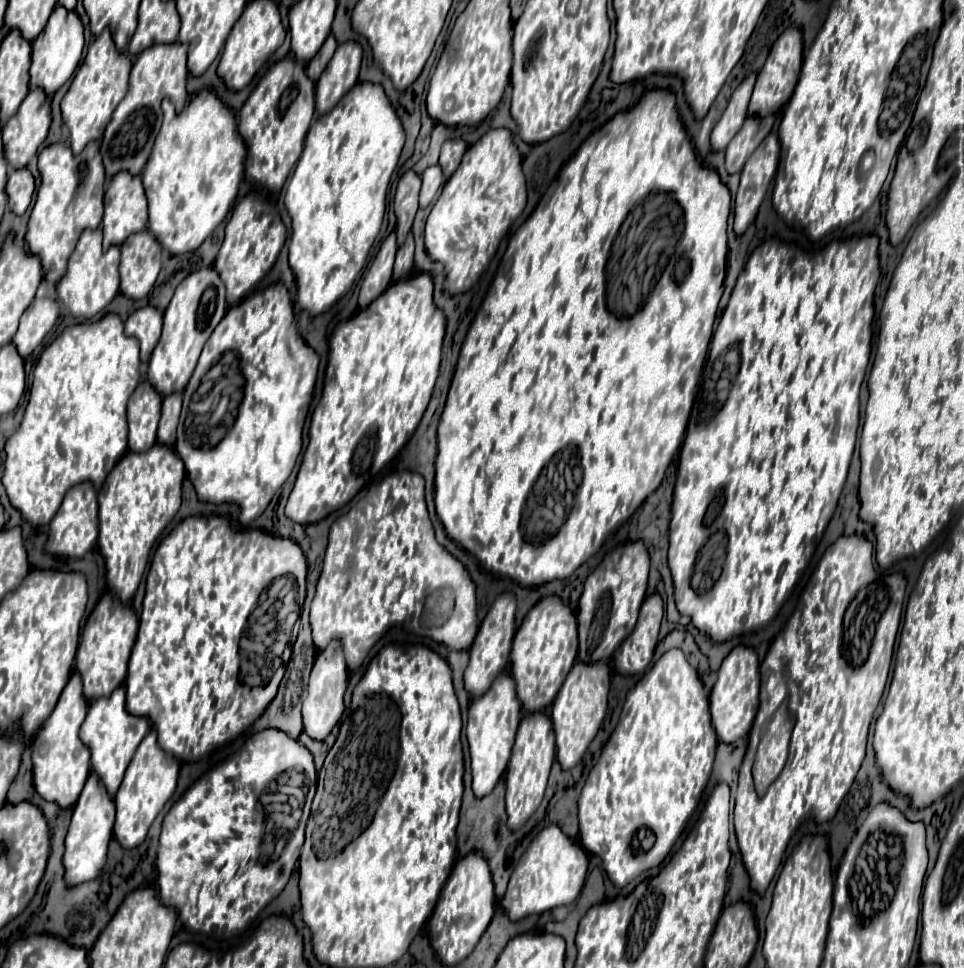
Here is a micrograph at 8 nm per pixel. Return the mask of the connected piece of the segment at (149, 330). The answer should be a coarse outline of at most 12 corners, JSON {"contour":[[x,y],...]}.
{"contour":[[154,306],[136,310],[126,320],[126,336],[140,340],[146,370],[162,334],[162,314]]}

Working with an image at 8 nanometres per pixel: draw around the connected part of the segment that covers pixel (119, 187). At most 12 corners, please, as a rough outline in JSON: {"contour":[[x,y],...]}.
{"contour":[[128,172],[108,182],[104,246],[146,230],[142,180]]}

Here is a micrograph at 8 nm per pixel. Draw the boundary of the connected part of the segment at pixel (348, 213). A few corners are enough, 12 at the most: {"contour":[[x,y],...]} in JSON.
{"contour":[[356,84],[286,188],[298,304],[330,310],[366,266],[404,148]]}

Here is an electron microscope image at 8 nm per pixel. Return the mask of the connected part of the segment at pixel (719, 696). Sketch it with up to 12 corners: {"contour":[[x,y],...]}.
{"contour":[[734,648],[710,694],[716,734],[748,736],[758,712],[758,656]]}

